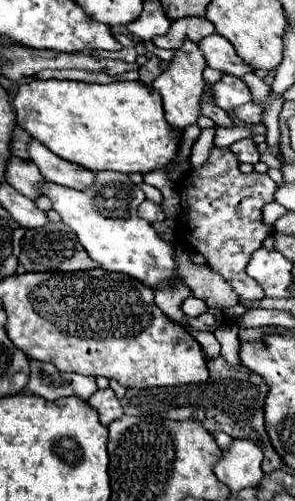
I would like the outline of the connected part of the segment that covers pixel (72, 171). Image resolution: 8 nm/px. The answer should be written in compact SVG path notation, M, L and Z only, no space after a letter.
M36 138L28 140L28 156L38 166L42 176L50 182L76 190L86 190L94 184L94 172L76 166L74 162L68 162L64 158L58 158L42 142L36 142Z

